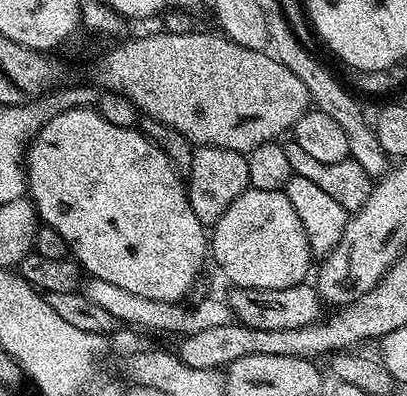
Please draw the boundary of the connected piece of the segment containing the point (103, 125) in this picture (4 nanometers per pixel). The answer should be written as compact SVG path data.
M81 106L60 112L49 118L48 123L40 127L40 132L30 145L30 155L26 160L26 192L30 197L32 205L36 207L36 215L47 227L58 230L62 238L68 243L68 251L74 257L77 265L84 272L88 271L89 277L97 276L106 282L114 282L122 290L130 290L130 294L142 294L142 298L154 298L158 302L180 302L192 288L200 267L206 260L206 228L200 219L194 214L194 210L188 201L185 181L181 173L177 172L171 160L165 152L156 144L153 144L143 131L135 127L123 128L106 122L99 111L91 107Z

